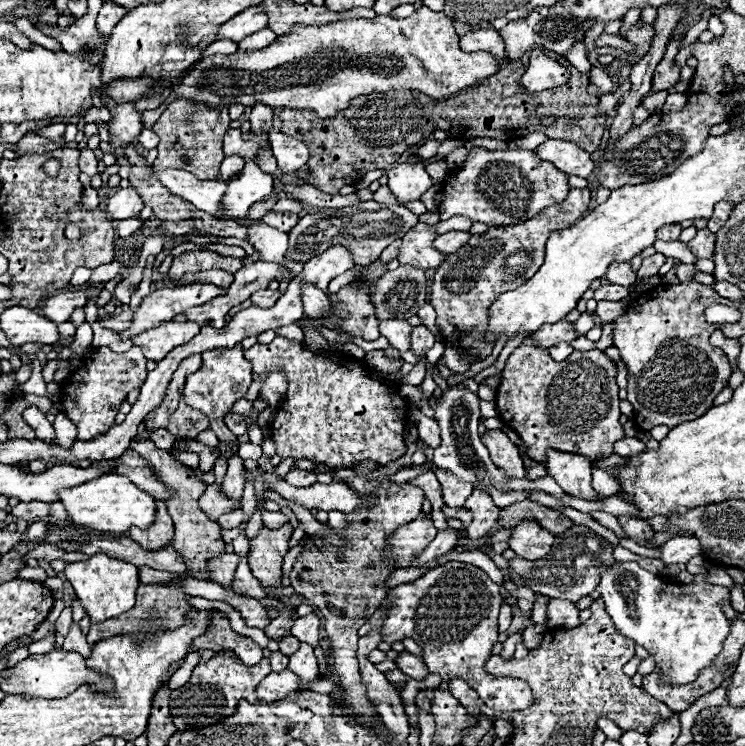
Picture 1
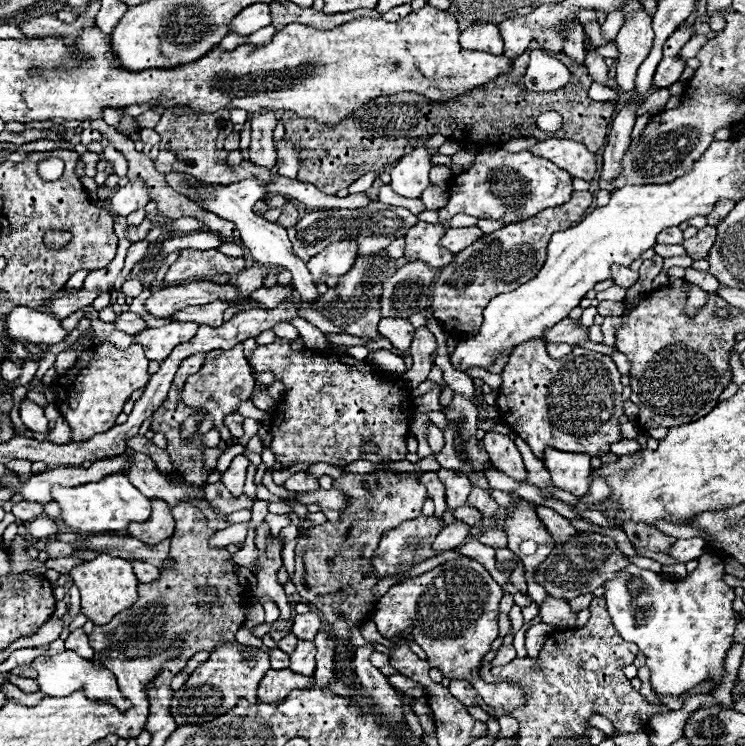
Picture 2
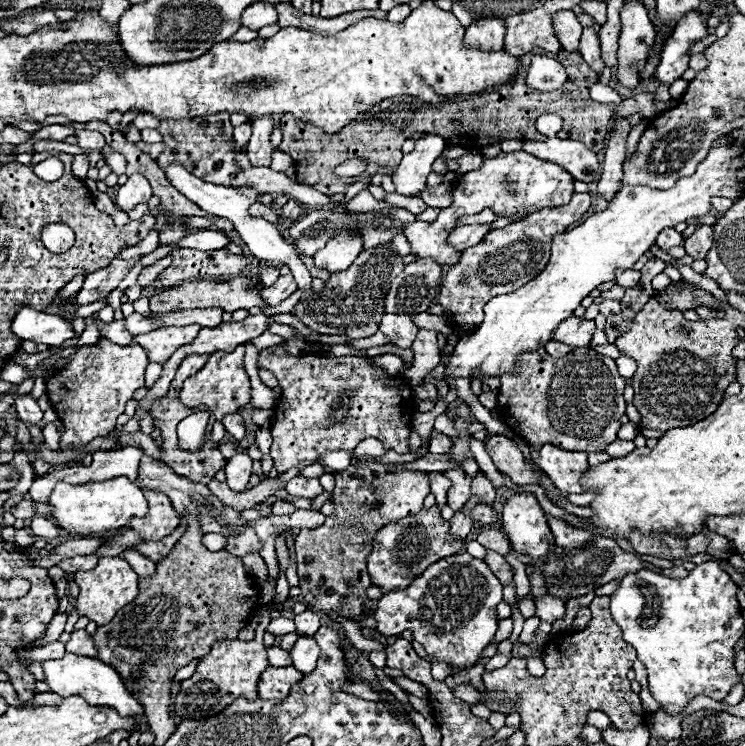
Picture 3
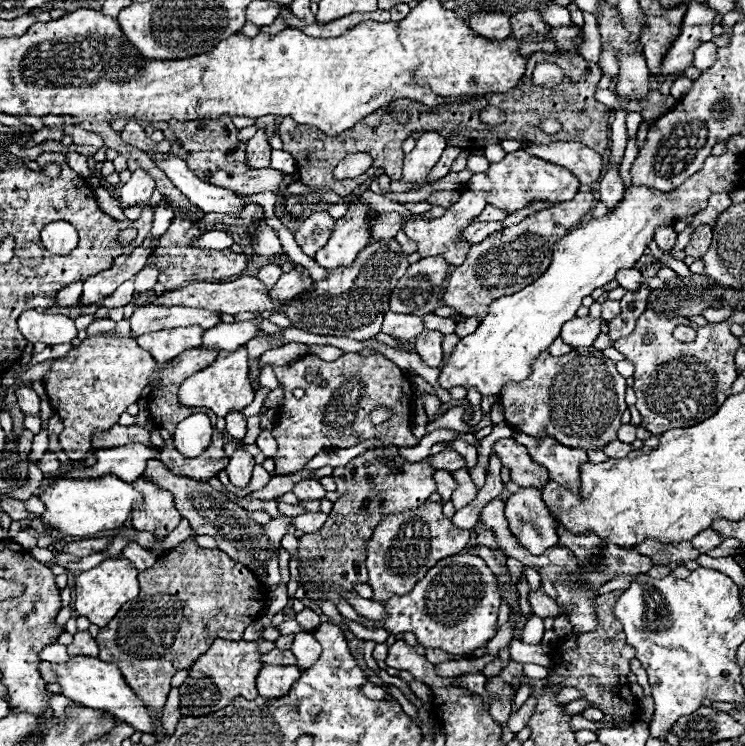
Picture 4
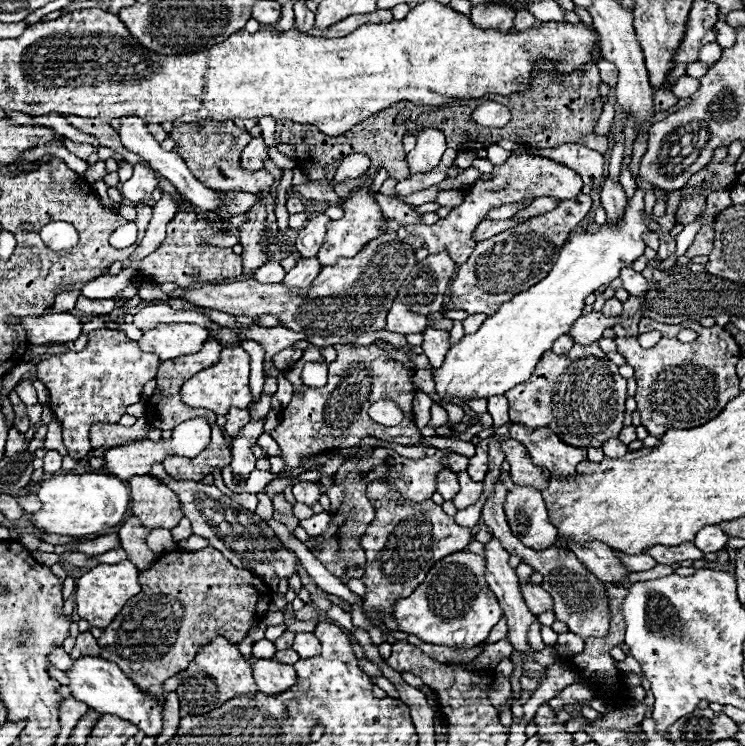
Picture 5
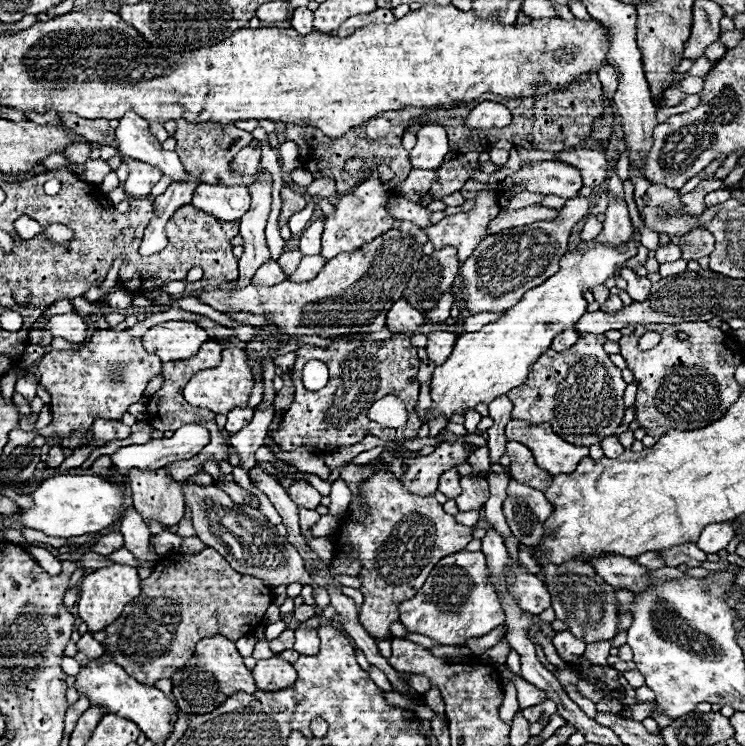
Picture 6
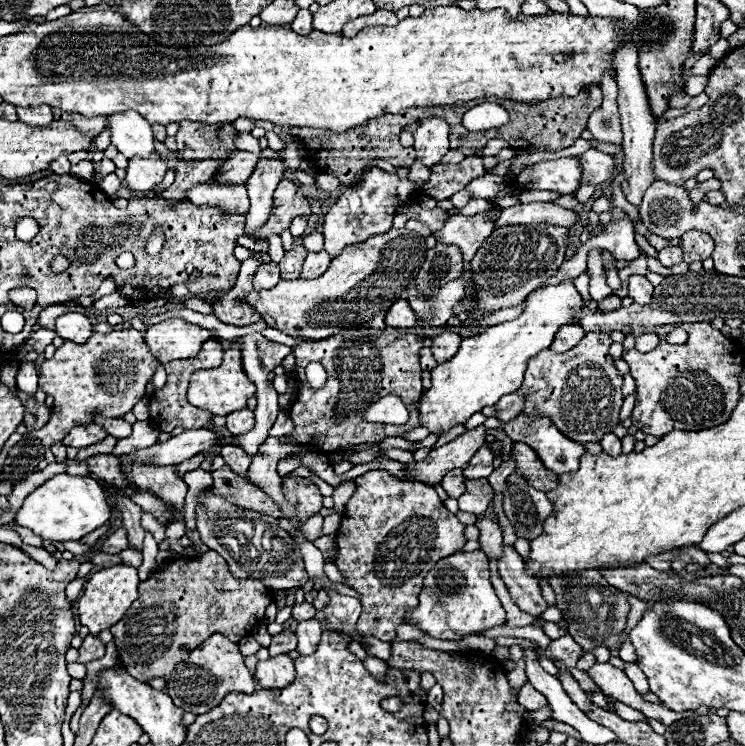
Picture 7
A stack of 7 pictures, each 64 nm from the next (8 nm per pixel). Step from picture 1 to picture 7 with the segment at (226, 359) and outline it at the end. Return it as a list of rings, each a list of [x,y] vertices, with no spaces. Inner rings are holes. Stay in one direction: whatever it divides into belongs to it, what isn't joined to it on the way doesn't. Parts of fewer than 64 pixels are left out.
[[[226,350],[224,362],[218,368],[212,370],[198,370],[190,378],[188,388],[188,402],[196,408],[204,408],[212,412],[214,416],[228,416],[230,412],[244,410],[246,402],[256,394],[256,386],[248,380],[248,376],[242,370],[242,354],[240,350]]]

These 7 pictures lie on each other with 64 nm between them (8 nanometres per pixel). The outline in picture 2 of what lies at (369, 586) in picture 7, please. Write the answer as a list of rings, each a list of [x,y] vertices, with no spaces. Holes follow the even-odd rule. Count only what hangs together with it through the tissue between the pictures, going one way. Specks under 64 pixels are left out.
[[[420,514],[416,520],[406,520],[398,528],[384,532],[384,536],[380,538],[380,544],[376,548],[376,556],[372,558],[372,568],[376,568],[376,576],[380,576],[380,580],[396,578],[396,584],[400,584],[402,574],[406,574],[408,570],[412,570],[414,566],[418,566],[420,562],[424,562],[432,556],[440,556],[442,552],[434,550],[432,544],[436,540],[436,536],[444,530],[444,526],[446,524],[442,520],[438,520],[436,516],[422,516]]]

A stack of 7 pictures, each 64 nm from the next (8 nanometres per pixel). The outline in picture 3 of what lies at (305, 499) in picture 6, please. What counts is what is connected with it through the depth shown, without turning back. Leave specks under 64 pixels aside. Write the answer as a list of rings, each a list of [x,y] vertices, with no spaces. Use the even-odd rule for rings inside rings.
[[[296,476],[292,480],[288,480],[288,494],[298,496],[298,498],[310,498],[314,500],[316,496],[320,496],[324,490],[320,486],[320,482],[316,478],[302,478]]]

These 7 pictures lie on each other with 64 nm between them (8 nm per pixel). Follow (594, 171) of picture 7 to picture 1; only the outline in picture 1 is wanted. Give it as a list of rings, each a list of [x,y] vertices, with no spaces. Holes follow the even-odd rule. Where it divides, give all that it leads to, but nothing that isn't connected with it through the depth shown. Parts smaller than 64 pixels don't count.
[[[546,140],[534,150],[540,158],[552,162],[558,170],[580,176],[580,178],[590,178],[594,172],[594,162],[588,152],[578,148],[574,142],[566,140]]]

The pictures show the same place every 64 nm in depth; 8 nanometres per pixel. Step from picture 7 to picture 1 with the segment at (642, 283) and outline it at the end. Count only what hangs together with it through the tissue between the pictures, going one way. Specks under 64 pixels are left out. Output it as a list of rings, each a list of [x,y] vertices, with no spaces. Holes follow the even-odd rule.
[[[610,264],[606,278],[618,286],[632,286],[636,282],[636,272],[630,268],[630,264]]]

